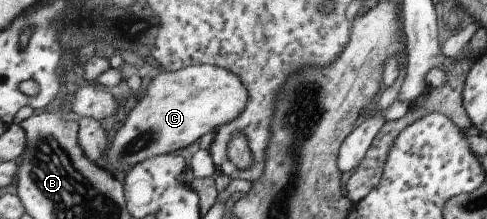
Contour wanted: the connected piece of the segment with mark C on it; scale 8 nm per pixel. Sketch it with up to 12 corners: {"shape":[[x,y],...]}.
{"shape":[[213,65],[154,77],[105,153],[124,176],[248,104]]}

